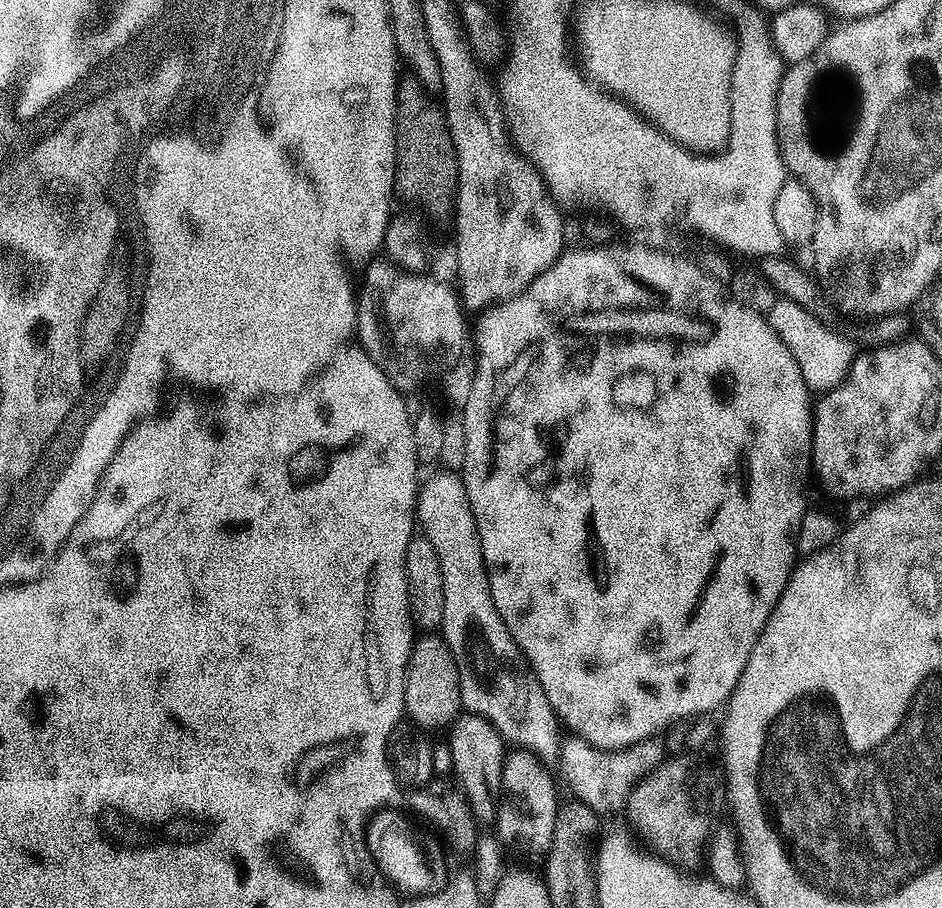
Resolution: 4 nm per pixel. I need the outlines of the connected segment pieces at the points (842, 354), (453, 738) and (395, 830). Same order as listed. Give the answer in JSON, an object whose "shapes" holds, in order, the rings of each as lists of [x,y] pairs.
{"shapes":[[[[778,298],[774,302],[774,306],[766,313],[770,326],[774,330],[774,334],[778,334],[778,338],[782,338],[782,342],[786,342],[786,350],[790,350],[790,354],[794,354],[794,362],[798,362],[798,370],[802,370],[802,378],[806,382],[806,386],[813,393],[825,394],[832,388],[837,388],[847,376],[848,371],[852,369],[852,361],[856,359],[857,349],[852,349],[852,344],[844,336],[839,336],[832,328],[827,328],[818,317],[812,313],[805,305],[796,304],[792,300]]],[[[465,711],[456,717],[447,733],[446,746],[450,754],[454,754],[455,783],[464,791],[464,797],[472,808],[472,814],[477,821],[495,821],[496,811],[500,808],[504,783],[502,770],[506,755],[506,741],[485,716],[478,716],[474,712]]],[[[377,811],[372,817],[372,852],[376,852],[376,860],[384,864],[384,872],[388,872],[392,880],[398,880],[398,884],[404,882],[408,892],[412,892],[412,886],[416,892],[428,892],[424,888],[428,884],[443,888],[450,879],[450,871],[439,842],[422,829],[415,828],[402,813],[388,811]]]]}

